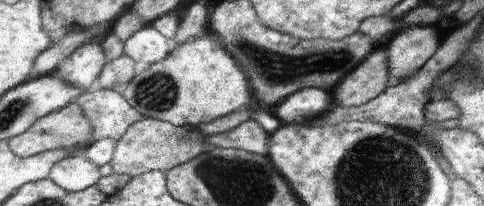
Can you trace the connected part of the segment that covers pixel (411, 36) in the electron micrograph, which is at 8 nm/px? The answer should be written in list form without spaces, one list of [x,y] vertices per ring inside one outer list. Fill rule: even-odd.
[[[438,24],[400,29],[386,48],[390,54],[390,85],[415,74],[439,50],[444,35]]]

